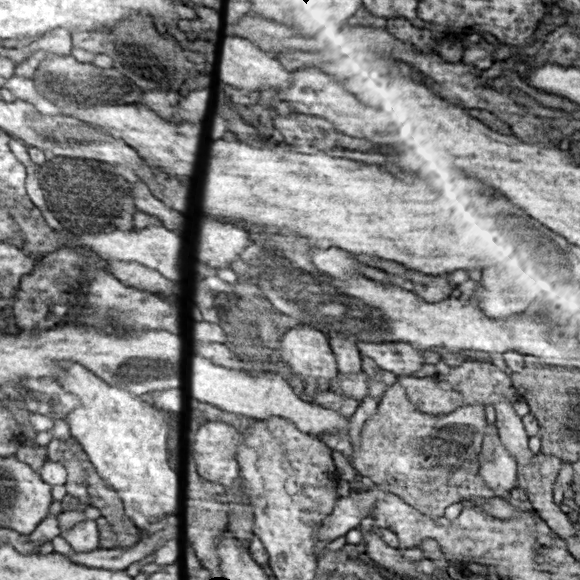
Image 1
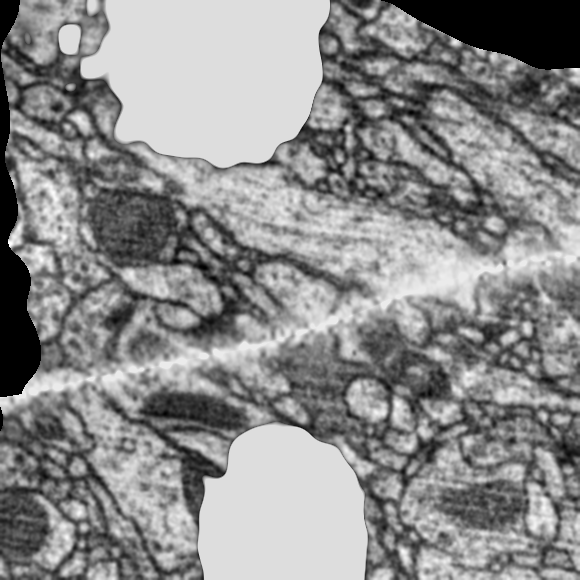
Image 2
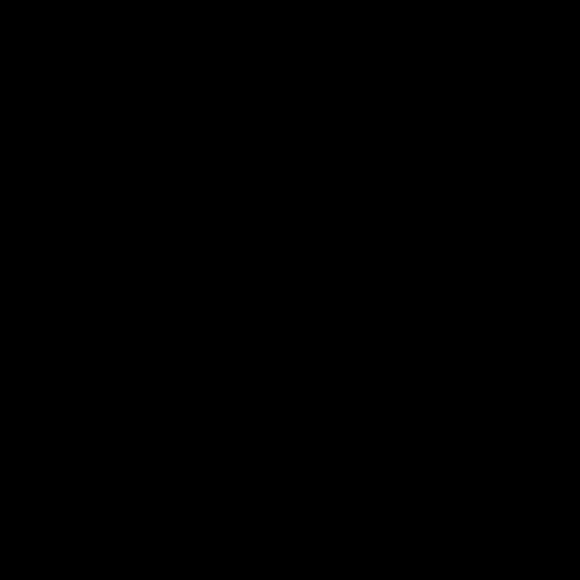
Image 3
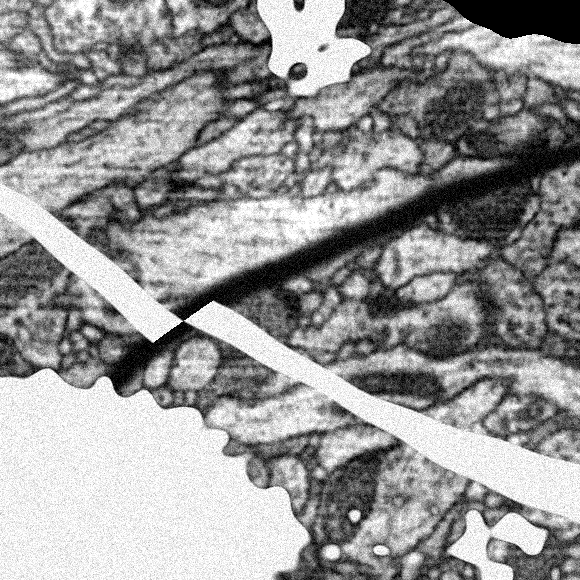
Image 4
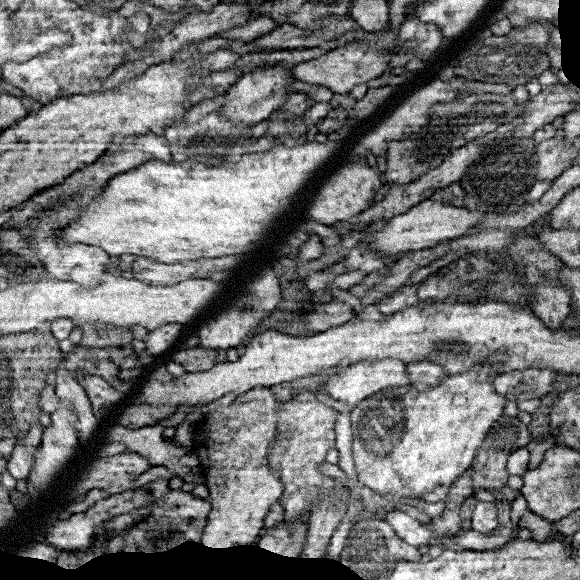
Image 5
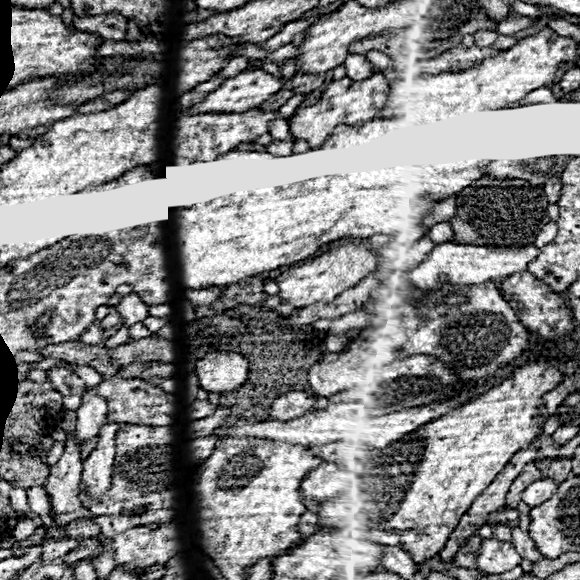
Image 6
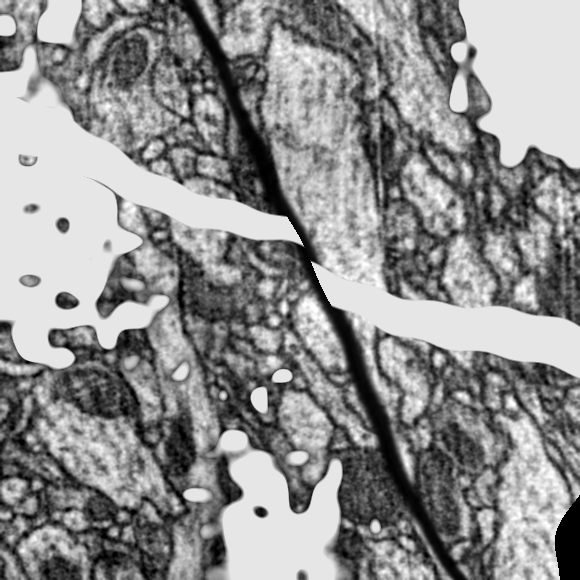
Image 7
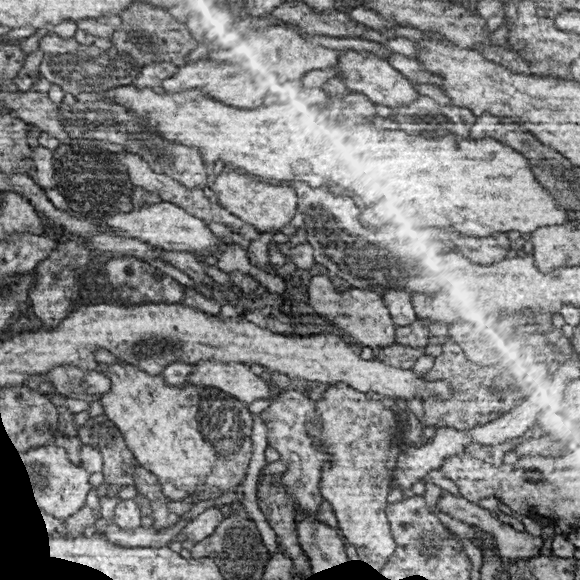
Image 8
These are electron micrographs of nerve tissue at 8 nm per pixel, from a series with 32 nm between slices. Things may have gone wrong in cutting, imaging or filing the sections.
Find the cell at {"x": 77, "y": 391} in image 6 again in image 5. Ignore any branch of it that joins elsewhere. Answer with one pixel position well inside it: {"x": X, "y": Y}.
{"x": 62, "y": 328}

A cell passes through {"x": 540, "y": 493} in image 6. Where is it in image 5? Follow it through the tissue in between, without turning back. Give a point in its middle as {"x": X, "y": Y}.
{"x": 517, "y": 466}

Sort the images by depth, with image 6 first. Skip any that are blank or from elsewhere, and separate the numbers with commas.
6, 2, 4, 1, 7, 8, 5

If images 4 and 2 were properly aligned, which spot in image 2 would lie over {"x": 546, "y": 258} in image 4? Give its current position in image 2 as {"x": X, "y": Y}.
{"x": 66, "y": 273}

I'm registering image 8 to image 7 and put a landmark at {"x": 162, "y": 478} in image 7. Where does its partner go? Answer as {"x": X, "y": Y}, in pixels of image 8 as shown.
{"x": 129, "y": 367}

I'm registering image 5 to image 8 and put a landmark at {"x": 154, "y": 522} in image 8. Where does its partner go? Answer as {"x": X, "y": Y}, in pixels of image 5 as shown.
{"x": 457, "y": 526}

